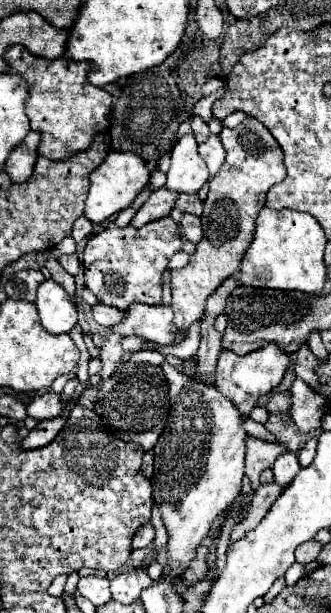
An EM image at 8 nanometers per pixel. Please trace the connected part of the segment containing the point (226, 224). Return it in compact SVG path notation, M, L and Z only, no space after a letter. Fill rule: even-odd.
M246 118L236 128L224 128L220 132L220 140L226 148L226 160L210 180L210 192L202 214L204 238L198 242L196 254L190 256L188 266L170 272L174 322L184 330L202 318L206 298L216 290L216 286L238 272L240 258L254 238L254 220L264 206L266 192L286 178L284 152L256 118Z

